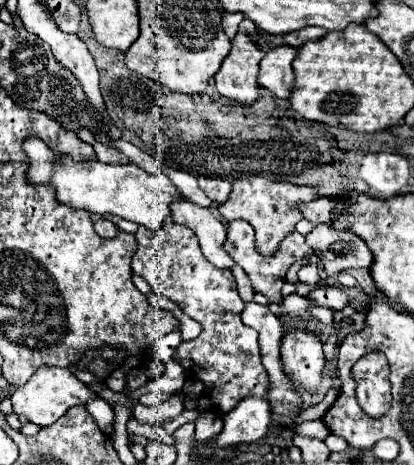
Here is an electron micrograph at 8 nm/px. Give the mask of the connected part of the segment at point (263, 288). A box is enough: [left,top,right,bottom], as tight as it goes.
[223,219,311,303]

